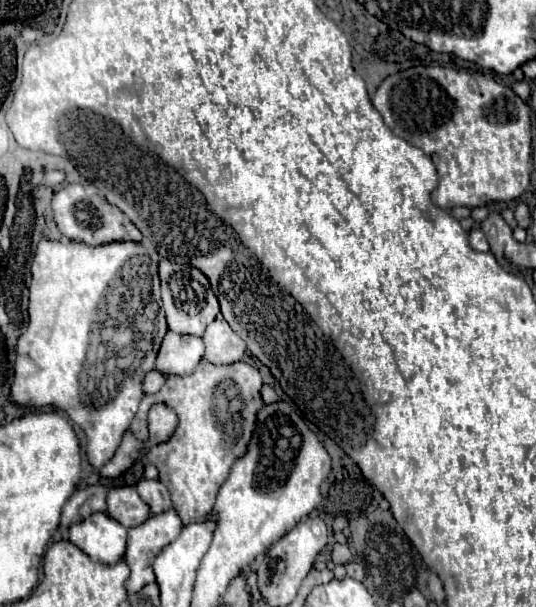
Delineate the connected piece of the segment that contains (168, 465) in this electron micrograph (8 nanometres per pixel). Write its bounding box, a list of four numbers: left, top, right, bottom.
[131,361,263,525]

